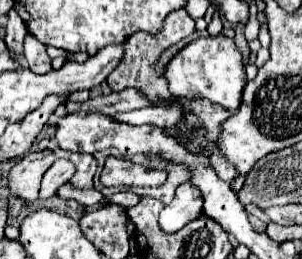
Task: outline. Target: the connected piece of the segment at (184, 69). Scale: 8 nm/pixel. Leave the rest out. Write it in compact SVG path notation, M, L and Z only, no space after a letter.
M215 35L215 37L199 37L197 41L189 43L183 51L179 51L163 73L169 81L169 91L179 97L205 97L213 103L235 113L241 105L241 95L245 87L245 67L239 49L235 47L233 39Z

